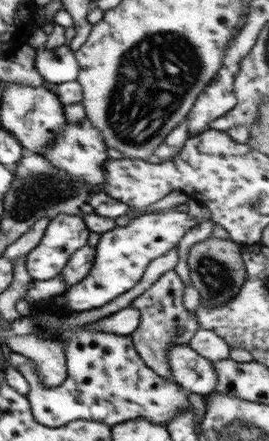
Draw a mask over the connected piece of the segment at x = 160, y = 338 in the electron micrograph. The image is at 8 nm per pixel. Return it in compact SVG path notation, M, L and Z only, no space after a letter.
M168 270L149 290L132 301L133 308L137 308L141 314L139 327L131 334L134 347L146 366L149 366L155 374L169 380L173 380L167 360L169 347L175 344L188 345L193 335L201 330L197 317L183 304L183 288L184 284L179 275L174 270Z

